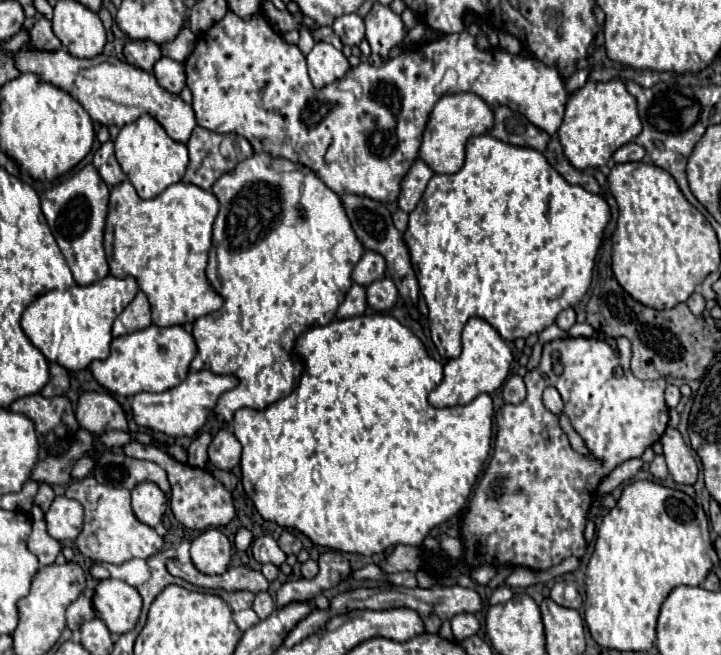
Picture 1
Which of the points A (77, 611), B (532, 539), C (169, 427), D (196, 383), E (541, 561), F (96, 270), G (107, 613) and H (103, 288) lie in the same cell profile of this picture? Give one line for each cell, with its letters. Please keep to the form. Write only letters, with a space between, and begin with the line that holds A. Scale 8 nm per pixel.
A
B E
C D
F
G
H

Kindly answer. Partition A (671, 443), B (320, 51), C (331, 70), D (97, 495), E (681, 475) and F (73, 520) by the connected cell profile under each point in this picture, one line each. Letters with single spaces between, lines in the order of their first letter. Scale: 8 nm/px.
A E
B C
D
F

